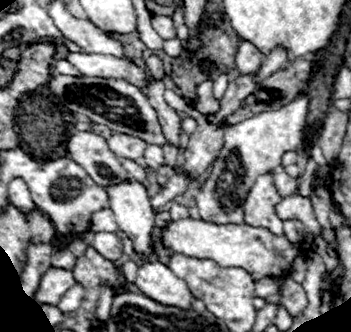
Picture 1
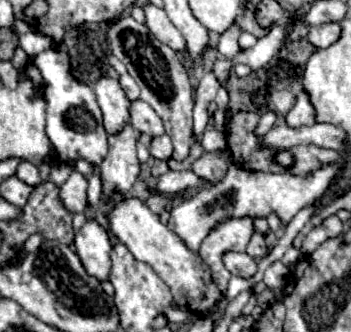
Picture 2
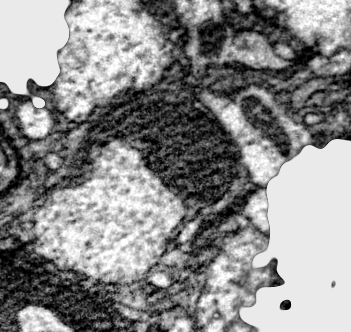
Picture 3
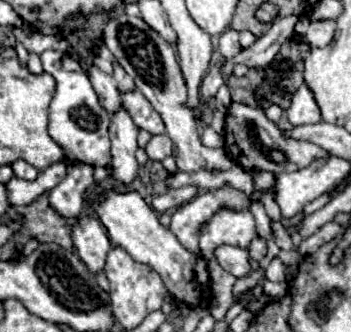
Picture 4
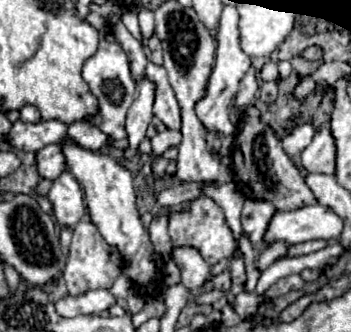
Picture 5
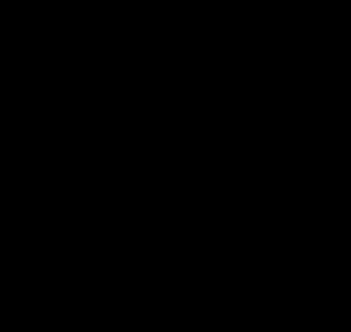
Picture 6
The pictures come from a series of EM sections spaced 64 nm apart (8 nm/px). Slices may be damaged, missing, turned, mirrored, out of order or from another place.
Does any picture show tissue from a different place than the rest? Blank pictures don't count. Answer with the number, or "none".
3

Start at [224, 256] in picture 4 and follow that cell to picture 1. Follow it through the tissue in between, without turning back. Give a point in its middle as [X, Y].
[297, 207]

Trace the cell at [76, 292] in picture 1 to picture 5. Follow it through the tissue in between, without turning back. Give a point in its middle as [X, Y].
[1, 126]

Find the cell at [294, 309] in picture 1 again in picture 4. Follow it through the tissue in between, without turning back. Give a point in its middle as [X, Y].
[206, 328]

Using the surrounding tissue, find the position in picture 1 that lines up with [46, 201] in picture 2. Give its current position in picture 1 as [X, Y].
[91, 270]

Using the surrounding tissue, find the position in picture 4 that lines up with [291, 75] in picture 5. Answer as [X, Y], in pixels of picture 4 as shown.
[252, 40]

